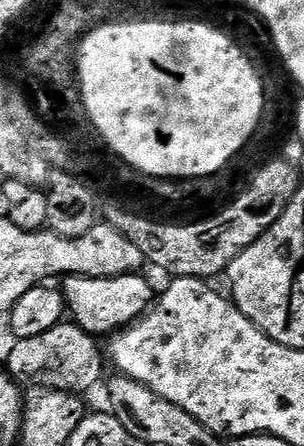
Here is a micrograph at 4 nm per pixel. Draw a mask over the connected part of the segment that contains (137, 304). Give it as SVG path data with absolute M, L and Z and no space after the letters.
M140 272L119 275L118 277L66 277L63 281L63 292L65 295L65 307L72 324L78 325L83 331L93 334L101 339L106 335L112 335L132 325L138 317L145 316L155 301L155 292L149 286L149 281L141 277Z

